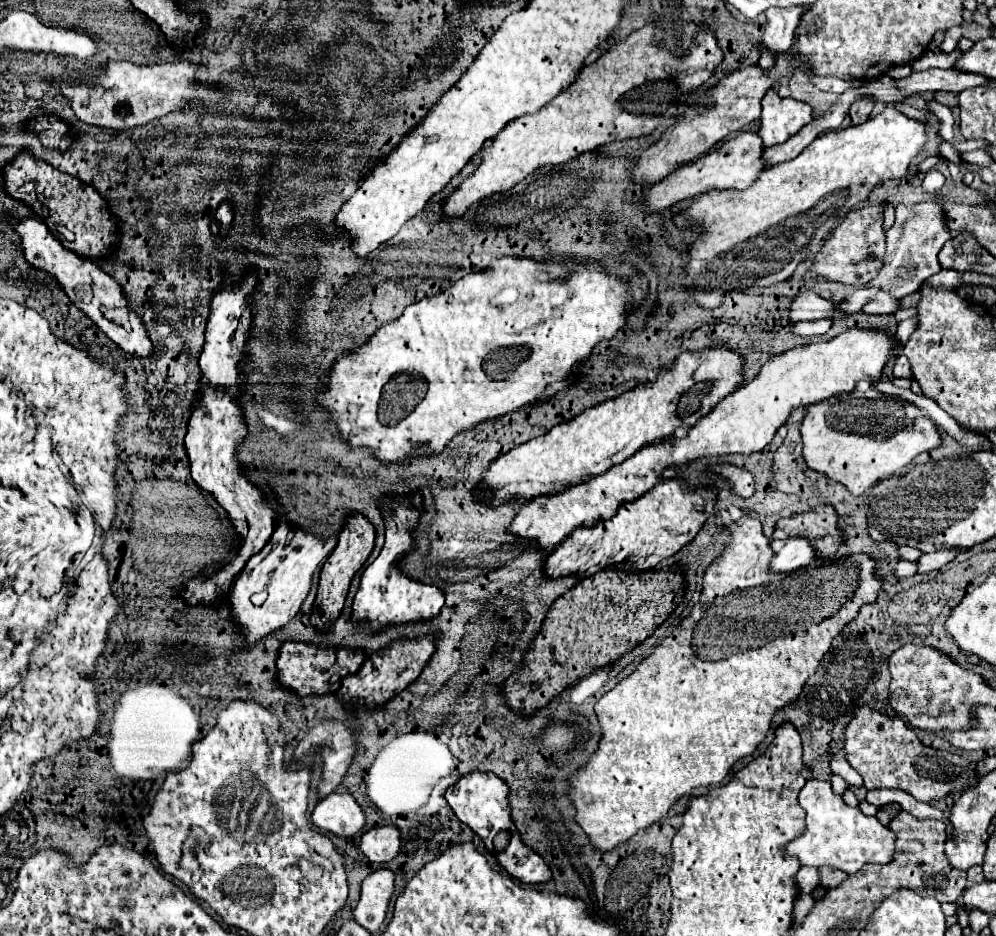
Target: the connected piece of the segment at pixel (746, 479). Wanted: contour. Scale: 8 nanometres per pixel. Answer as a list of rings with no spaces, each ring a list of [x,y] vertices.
[[[730,464],[724,466],[712,466],[712,472],[728,478],[734,484],[734,492],[742,498],[748,498],[754,494],[754,478],[750,472],[746,472],[744,468],[736,468]]]

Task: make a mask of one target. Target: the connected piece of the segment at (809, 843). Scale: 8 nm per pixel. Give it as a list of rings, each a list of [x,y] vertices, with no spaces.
[[[808,780],[798,796],[800,806],[806,812],[806,834],[786,844],[788,854],[797,856],[802,866],[820,868],[832,866],[848,875],[859,871],[866,862],[886,864],[894,854],[894,834],[878,822],[876,816],[866,816],[860,808],[848,806],[840,796],[832,792],[830,782]]]

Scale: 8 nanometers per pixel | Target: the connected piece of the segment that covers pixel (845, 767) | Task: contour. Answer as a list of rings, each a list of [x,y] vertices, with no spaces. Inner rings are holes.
[[[834,758],[834,760],[832,760],[832,772],[834,772],[834,774],[840,774],[848,784],[862,786],[860,774],[846,762],[846,758]]]

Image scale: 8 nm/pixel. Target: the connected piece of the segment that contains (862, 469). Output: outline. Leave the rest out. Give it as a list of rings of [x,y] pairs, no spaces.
[[[874,388],[866,392],[854,390],[808,406],[800,432],[808,468],[844,484],[854,496],[860,496],[866,488],[900,472],[916,456],[942,444],[938,428],[918,406]]]

